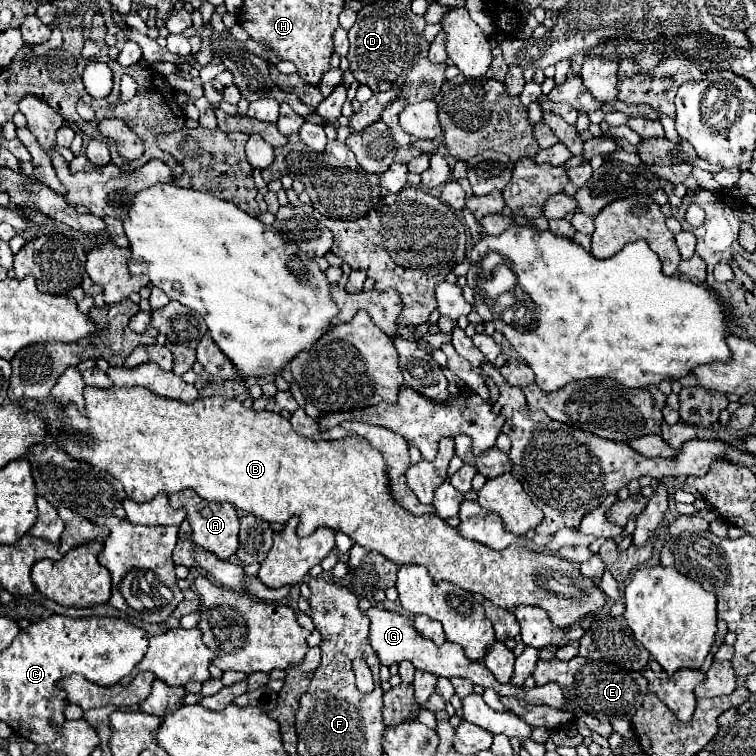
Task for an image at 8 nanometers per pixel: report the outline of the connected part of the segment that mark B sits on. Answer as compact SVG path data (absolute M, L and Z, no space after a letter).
M84 387L86 399L86 417L74 405L60 405L52 397L48 403L36 403L34 413L42 415L46 421L50 445L64 451L76 461L100 467L108 475L116 477L124 485L128 499L136 503L150 501L158 493L176 493L182 489L196 491L202 499L208 501L228 501L236 509L252 513L268 523L286 523L292 515L300 517L298 535L308 537L318 527L328 527L334 531L346 533L354 543L378 551L396 565L416 563L428 569L430 577L438 581L450 581L452 585L462 587L470 593L480 593L498 607L514 609L518 605L536 605L542 607L548 617L558 627L568 627L584 615L606 603L598 585L582 577L578 565L554 553L538 553L530 549L508 547L504 551L492 551L472 539L464 539L456 527L450 527L436 513L428 515L410 515L406 509L396 505L396 499L390 493L390 483L386 475L386 463L380 451L372 449L366 439L358 435L348 435L338 441L308 439L298 435L290 421L280 413L272 411L254 411L244 407L236 399L224 397L206 397L196 399L194 403L172 401L160 395L150 393L142 387Z

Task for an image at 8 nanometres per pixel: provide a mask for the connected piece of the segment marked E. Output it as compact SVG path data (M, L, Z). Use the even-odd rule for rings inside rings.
M576 655L570 661L540 659L532 677L534 677L536 685L544 685L550 681L558 683L564 697L568 701L572 701L576 707L584 709L586 713L594 715L600 721L610 721L614 717L630 719L634 715L634 711L642 705L642 697L648 693L648 683L642 673L644 671L624 669L624 667L604 661L604 659L586 659L586 657Z

